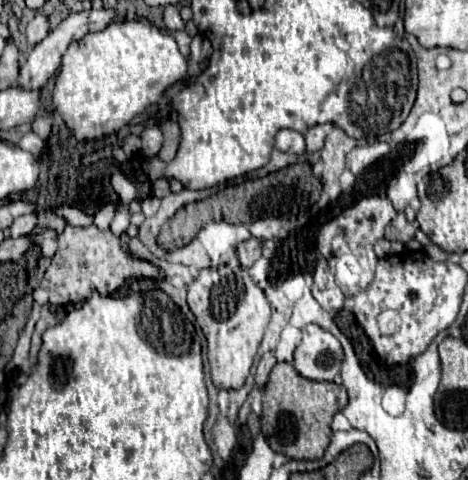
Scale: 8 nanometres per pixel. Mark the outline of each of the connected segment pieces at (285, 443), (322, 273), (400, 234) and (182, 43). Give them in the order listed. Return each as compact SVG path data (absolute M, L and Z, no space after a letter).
M280 362L272 368L262 392L262 434L270 448L292 460L320 460L330 444L330 424L336 412L344 410L348 392L334 382L310 382L292 364Z
M318 260L316 264L312 296L326 312L340 312L346 302L346 296L338 288L334 274L328 270L328 264L324 260Z
M400 212L400 214L392 220L390 230L386 232L386 238L388 238L388 240L396 240L396 242L406 244L408 240L412 240L412 238L414 238L416 230L418 230L418 228L416 228L416 224L410 224L410 222L406 220L406 216Z
M182 30L182 32L174 32L172 36L176 38L180 52L182 52L186 58L190 58L190 42L192 42L192 38L188 36L188 32L184 32L184 30Z

